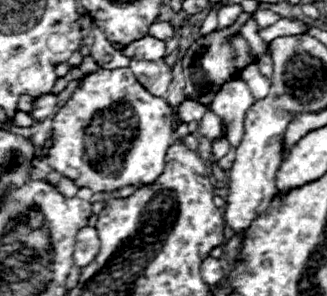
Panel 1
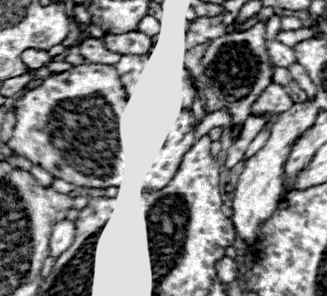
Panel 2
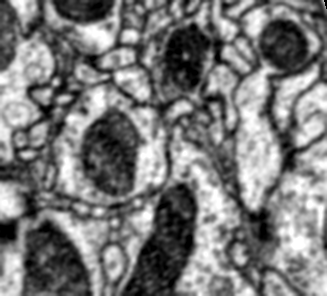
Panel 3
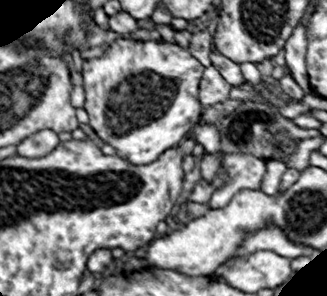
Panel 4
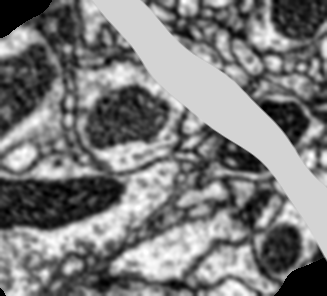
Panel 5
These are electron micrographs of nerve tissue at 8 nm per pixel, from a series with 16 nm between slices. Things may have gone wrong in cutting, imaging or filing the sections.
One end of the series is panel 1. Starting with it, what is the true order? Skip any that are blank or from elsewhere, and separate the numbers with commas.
1, 4, 3, 2, 5

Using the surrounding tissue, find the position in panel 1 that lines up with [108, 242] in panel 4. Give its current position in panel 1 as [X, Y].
[202, 252]

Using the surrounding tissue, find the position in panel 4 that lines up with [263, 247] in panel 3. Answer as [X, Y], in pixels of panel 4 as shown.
[115, 278]

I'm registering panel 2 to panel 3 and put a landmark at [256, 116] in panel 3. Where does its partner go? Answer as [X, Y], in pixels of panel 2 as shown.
[281, 146]

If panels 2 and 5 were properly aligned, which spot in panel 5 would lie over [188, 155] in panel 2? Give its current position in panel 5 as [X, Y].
[158, 163]

